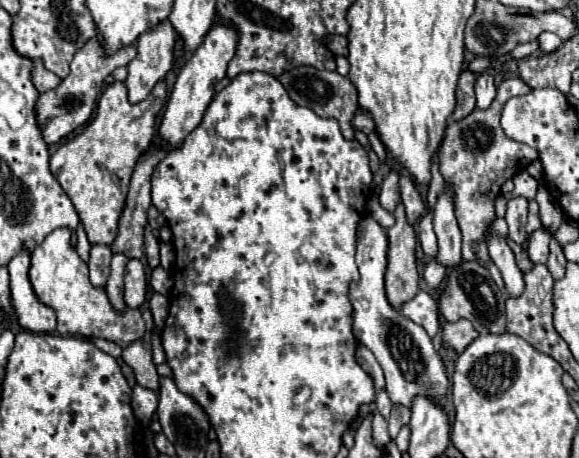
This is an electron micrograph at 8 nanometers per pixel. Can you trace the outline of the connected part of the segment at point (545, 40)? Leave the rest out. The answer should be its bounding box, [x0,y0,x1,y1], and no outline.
[538,33,562,53]

